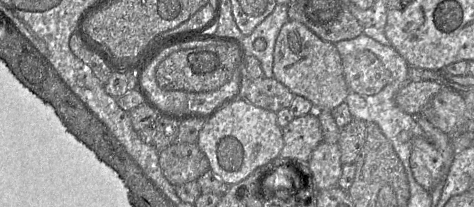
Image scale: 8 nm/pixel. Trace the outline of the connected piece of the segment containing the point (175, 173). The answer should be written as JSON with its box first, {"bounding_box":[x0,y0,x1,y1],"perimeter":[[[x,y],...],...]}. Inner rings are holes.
{"bounding_box":[159,142,210,186],"perimeter":[[[174,142],[160,151],[159,163],[167,180],[174,186],[198,181],[210,163],[197,143]]]}

